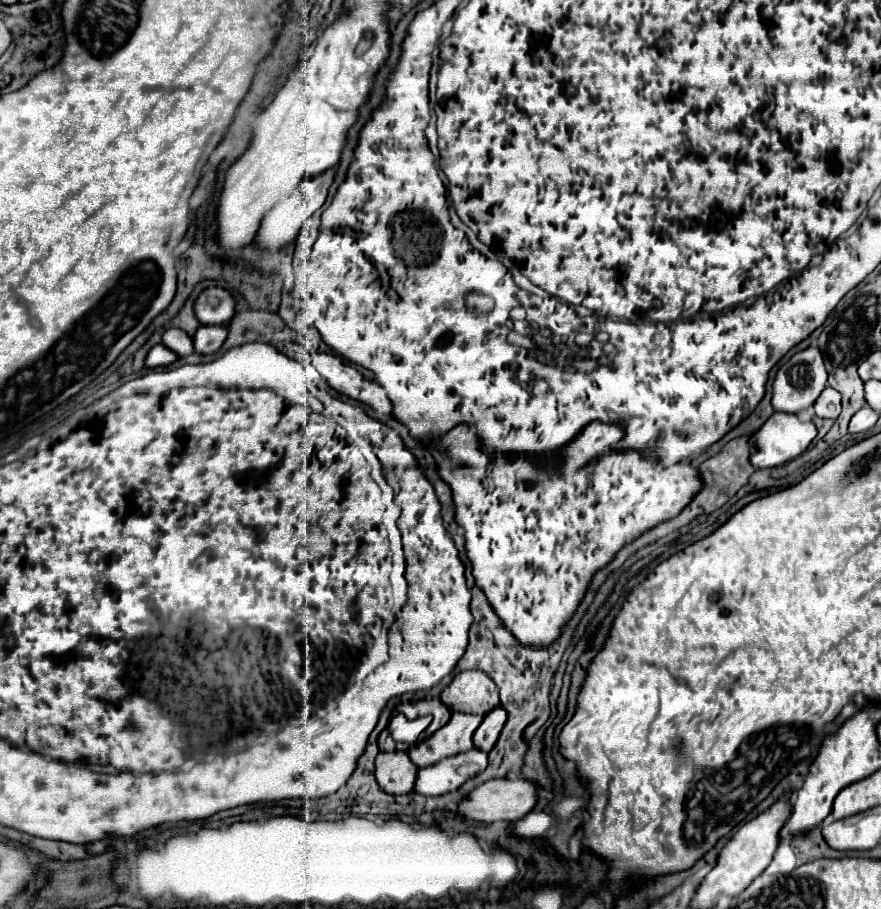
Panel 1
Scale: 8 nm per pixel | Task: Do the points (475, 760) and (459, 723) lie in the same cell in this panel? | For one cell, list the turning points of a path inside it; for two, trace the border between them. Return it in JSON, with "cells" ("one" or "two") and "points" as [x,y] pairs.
{"cells":"two","points":[[419,769],[436,764],[440,760],[456,756],[456,754],[468,752],[468,750],[473,750],[475,747]]}

